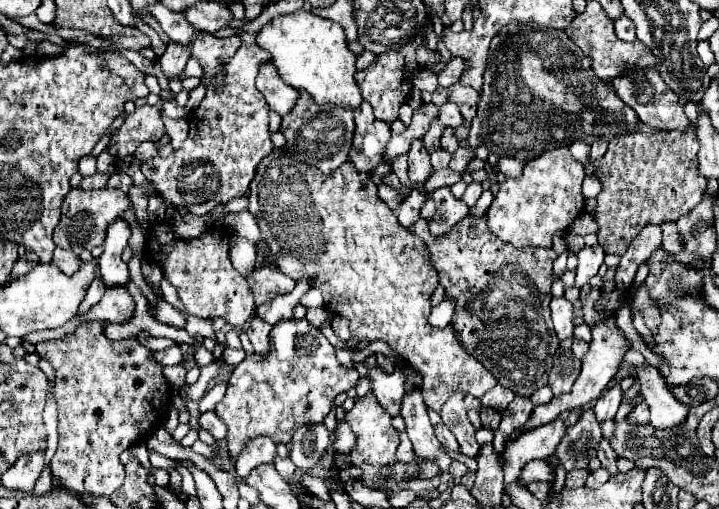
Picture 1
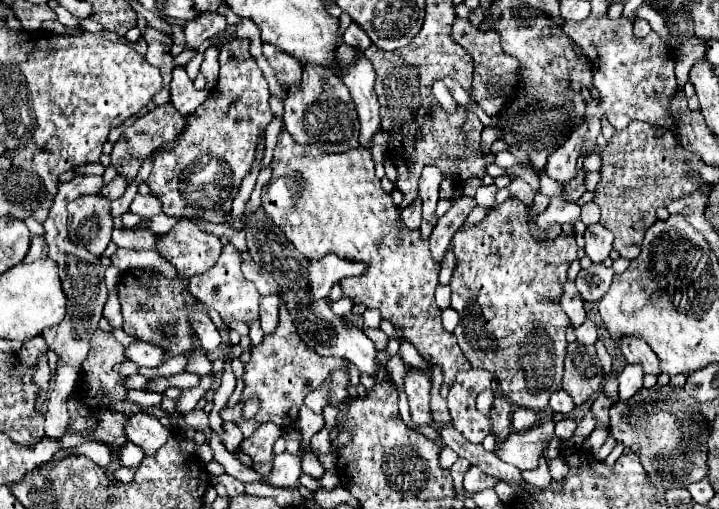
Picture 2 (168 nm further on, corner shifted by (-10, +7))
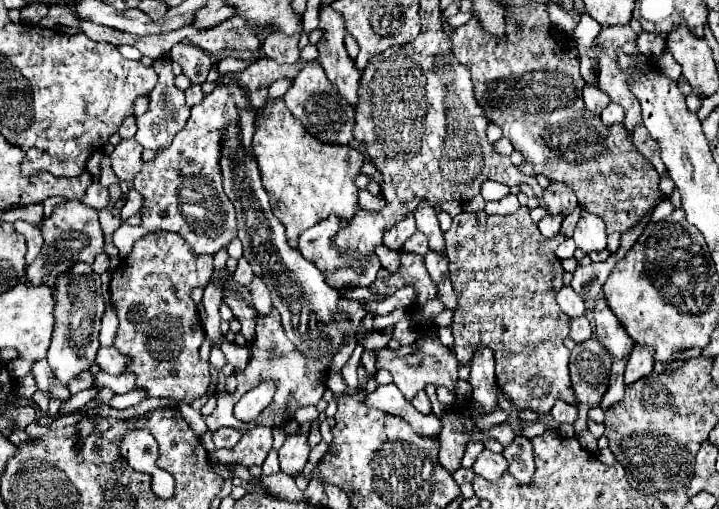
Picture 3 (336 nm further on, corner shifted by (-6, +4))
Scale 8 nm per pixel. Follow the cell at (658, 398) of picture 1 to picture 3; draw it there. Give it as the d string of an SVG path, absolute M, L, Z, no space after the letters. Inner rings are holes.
M604 298L596 300L596 306L594 306L594 322L596 322L596 340L616 360L628 358L636 344L632 344L632 338L628 336L628 332L620 326L618 318L608 310L608 304L604 302Z

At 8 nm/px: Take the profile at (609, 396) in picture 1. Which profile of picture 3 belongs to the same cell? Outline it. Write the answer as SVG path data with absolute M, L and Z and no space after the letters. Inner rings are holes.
M638 346L632 350L628 364L626 364L626 372L624 372L624 384L630 386L636 380L648 376L654 368L654 358L652 358L652 350L648 350L646 346Z

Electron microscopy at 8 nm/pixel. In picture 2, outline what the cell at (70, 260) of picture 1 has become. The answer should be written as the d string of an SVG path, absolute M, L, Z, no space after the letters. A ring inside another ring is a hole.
M90 175L90 177L74 177L70 183L64 183L58 187L58 193L54 197L54 203L50 207L48 219L44 221L44 237L48 243L48 259L52 259L58 265L60 271L60 283L64 287L64 295L68 299L68 315L64 315L62 323L44 331L42 337L46 345L58 355L58 369L54 377L54 389L48 395L46 401L46 437L60 439L66 433L66 423L70 419L68 415L68 397L78 389L80 383L80 367L84 363L84 357L90 351L90 337L92 331L98 329L98 321L102 319L102 309L108 299L106 283L104 283L104 267L100 263L100 257L88 253L84 247L76 247L66 229L66 205L74 201L80 195L92 195L98 193L104 185L102 177Z

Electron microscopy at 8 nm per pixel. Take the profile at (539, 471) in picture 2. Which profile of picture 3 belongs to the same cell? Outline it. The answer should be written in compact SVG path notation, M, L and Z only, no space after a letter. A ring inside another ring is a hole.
M516 434L516 438L504 448L504 458L508 458L508 472L522 484L530 484L536 472L536 462L534 462L534 450L532 450L532 440Z

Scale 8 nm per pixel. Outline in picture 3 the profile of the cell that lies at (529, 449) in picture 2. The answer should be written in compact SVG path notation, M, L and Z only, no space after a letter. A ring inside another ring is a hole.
M486 448L474 462L474 472L486 480L492 480L492 482L498 480L506 470L508 470L508 462L506 462L504 454L494 454Z

